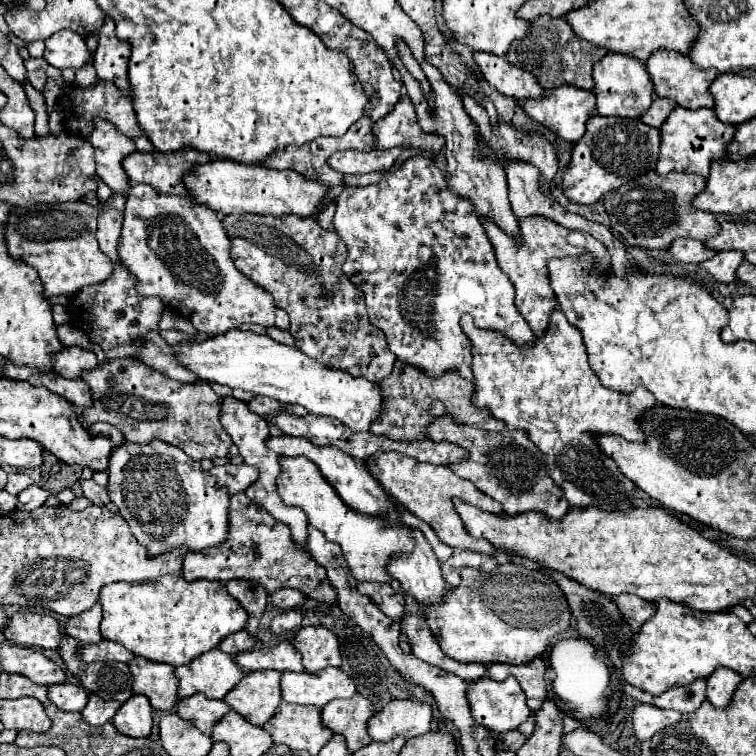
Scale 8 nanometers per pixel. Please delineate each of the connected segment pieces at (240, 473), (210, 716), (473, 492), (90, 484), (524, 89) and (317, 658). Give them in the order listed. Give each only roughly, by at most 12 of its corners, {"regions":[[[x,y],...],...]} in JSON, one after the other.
{"regions":[[[248,464],[214,466],[230,496],[258,480]],[[204,694],[182,698],[180,718],[212,736],[216,722],[232,708]],[[400,452],[370,458],[372,476],[444,544],[518,558],[474,538],[452,498],[502,516],[448,466]],[[84,480],[84,496],[96,506],[110,502],[106,488]],[[474,52],[480,76],[516,100],[544,92],[504,56]],[[322,626],[302,628],[294,646],[308,672],[340,668],[342,646]]]}

